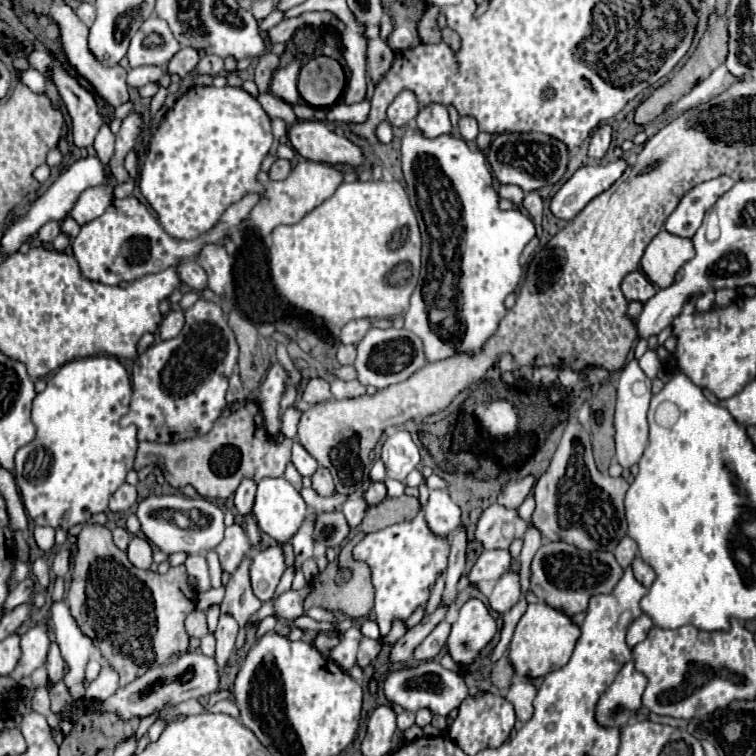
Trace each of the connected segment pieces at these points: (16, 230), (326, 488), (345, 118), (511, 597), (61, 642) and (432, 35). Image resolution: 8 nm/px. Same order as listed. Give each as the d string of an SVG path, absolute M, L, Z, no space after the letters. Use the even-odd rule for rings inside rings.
M86 157L86 159L76 161L68 171L64 171L64 173L52 183L52 187L50 187L38 201L34 201L34 205L32 205L32 209L28 211L28 215L26 215L24 219L20 219L18 223L14 223L14 225L4 233L4 237L2 237L2 249L4 249L6 253L18 251L18 247L20 247L26 239L30 239L34 233L38 233L38 229L40 229L44 223L48 223L48 221L52 221L52 219L60 221L60 219L72 209L72 205L76 203L78 195L80 195L84 189L88 189L88 187L98 187L98 185L102 185L102 183L104 183L104 171L102 171L102 163L98 161L98 157Z
M320 467L318 473L314 473L312 477L312 489L320 495L320 497L330 497L336 493L336 487L334 487L334 481L332 481L332 475L328 469Z
M369 81L367 83L367 93L364 101L354 103L354 105L336 103L336 105L332 105L332 107L326 109L326 119L328 119L330 123L362 123L362 121L366 121L374 90L375 86Z
M510 571L510 573L504 573L496 581L496 587L494 587L492 595L488 597L488 601L490 601L492 609L496 609L498 613L506 613L518 603L520 595L522 595L520 593L520 577L516 571Z
M56 601L50 611L52 611L52 621L54 621L54 631L56 631L56 643L68 665L64 685L68 687L70 697L80 699L86 693L86 683L84 683L86 663L98 651L98 647L94 639L84 635L84 631L72 617L66 601Z
M428 7L424 11L424 15L422 15L422 19L418 21L418 35L420 35L422 43L438 43L438 41L442 41L440 29L436 25L438 13L440 13L438 7Z

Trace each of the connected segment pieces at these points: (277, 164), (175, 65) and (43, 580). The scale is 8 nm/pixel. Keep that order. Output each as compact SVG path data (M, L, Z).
M276 159L268 171L270 181L280 181L290 175L290 161L288 159Z
M182 47L182 49L170 59L166 73L168 73L168 75L176 75L176 73L178 73L180 77L184 77L188 71L192 71L192 69L198 65L198 61L200 61L200 55L198 55L196 49Z
M38 557L34 563L32 563L32 573L36 575L36 581L42 585L42 587L48 587L50 583L50 567L48 567L48 561Z

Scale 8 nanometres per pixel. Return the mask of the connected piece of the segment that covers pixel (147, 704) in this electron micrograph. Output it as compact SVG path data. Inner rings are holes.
M186 653L186 655L174 657L168 665L148 669L138 681L130 683L128 687L120 687L110 699L106 699L98 707L98 711L100 713L110 711L114 715L120 715L122 719L130 719L134 715L146 717L148 713L162 709L168 703L176 705L176 703L182 703L182 701L192 699L192 697L204 697L204 695L214 693L220 685L222 673L224 671L220 671L214 657L206 657L202 653Z

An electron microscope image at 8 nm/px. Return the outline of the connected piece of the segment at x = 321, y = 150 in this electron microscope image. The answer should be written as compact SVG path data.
M300 121L294 123L288 131L290 145L306 159L320 161L320 163L348 163L348 165L360 165L364 163L364 157L360 149L350 143L346 137L340 137L332 131L328 123L322 121Z

